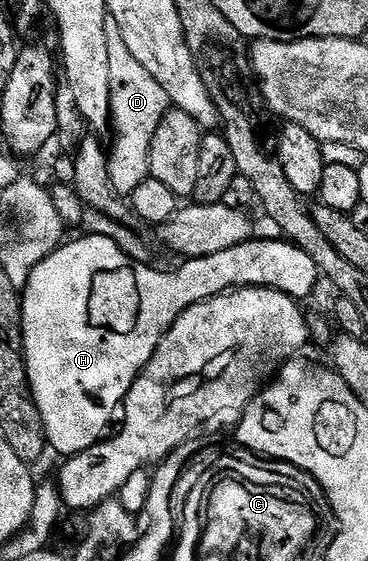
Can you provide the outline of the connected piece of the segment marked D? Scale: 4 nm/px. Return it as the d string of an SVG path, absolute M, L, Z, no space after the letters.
M106 20L107 31L107 68L110 72L111 97L109 115L113 137L113 150L107 153L109 179L117 193L130 195L145 178L149 177L149 148L151 139L157 130L157 124L169 112L169 96L157 80L150 75L147 67L127 51L127 43L123 43L123 35L119 27Z

